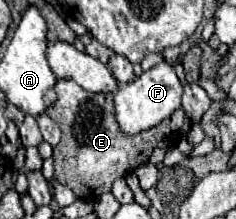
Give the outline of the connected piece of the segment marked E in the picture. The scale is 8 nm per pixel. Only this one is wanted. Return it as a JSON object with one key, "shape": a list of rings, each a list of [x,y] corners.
{"shape":[[[59,79],[55,83],[57,101],[47,107],[47,115],[59,123],[63,137],[61,143],[53,149],[55,159],[55,177],[59,183],[67,185],[79,199],[95,201],[99,195],[111,191],[111,185],[117,177],[125,177],[141,163],[147,163],[155,147],[175,147],[189,133],[189,117],[183,109],[175,111],[167,121],[127,137],[115,121],[113,93],[87,93],[71,79]]]}

